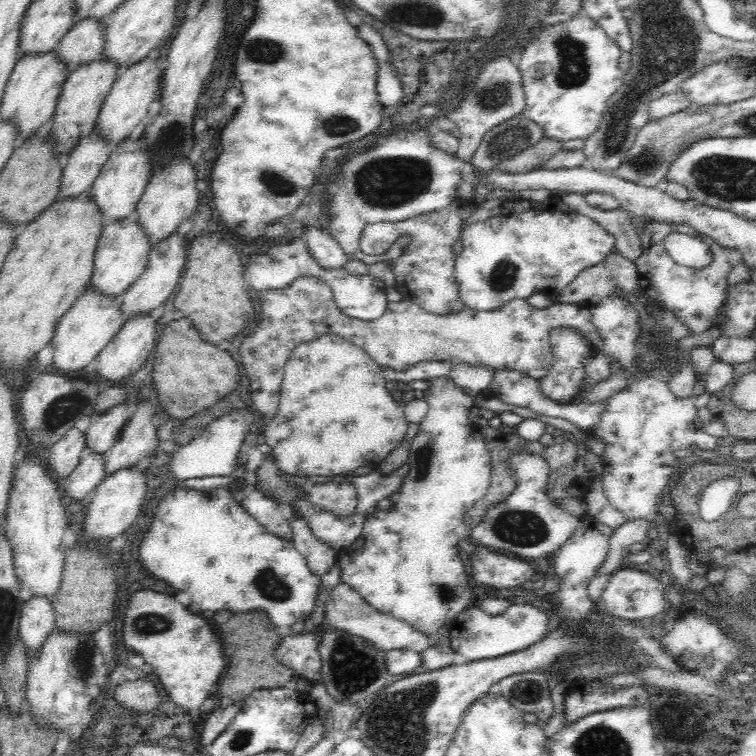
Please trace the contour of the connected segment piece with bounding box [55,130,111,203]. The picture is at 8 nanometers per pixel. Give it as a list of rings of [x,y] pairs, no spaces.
[[[95,130],[90,136],[86,136],[64,160],[55,202],[76,199],[86,194],[100,175],[110,153],[111,149],[95,134]]]

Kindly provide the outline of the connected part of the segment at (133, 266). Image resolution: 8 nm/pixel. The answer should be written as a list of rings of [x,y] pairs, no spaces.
[[[136,212],[124,221],[114,222],[102,227],[96,252],[89,288],[108,298],[120,298],[130,286],[140,278],[146,268],[150,255],[150,243],[137,225]]]

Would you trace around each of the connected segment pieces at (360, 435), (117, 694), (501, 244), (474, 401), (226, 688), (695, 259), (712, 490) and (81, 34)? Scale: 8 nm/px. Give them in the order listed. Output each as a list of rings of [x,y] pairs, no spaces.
[[[332,334],[320,336],[320,338],[316,338],[316,340],[312,342],[304,342],[304,344],[294,349],[294,352],[290,354],[290,360],[285,364],[278,412],[276,412],[270,420],[268,426],[262,427],[262,441],[272,448],[270,456],[274,458],[279,471],[286,475],[296,475],[300,477],[307,477],[312,474],[333,477],[334,475],[350,474],[350,472],[354,472],[356,468],[360,467],[377,467],[378,464],[404,440],[404,434],[406,434],[409,423],[404,416],[404,405],[398,403],[397,400],[388,393],[385,387],[386,381],[382,367],[377,365],[364,350]]]
[[[138,679],[135,682],[127,681],[120,684],[120,686],[114,690],[113,697],[109,700],[115,700],[117,706],[127,710],[127,712],[132,712],[134,715],[142,715],[154,712],[154,710],[158,708],[158,704],[160,704],[161,699],[152,682],[146,682]]]
[[[536,204],[536,210],[526,210],[524,214],[514,216],[500,215],[485,222],[474,222],[466,226],[462,232],[460,244],[462,252],[456,260],[454,277],[460,285],[460,295],[465,306],[477,312],[499,310],[510,300],[528,300],[532,294],[560,292],[566,288],[579,272],[596,266],[604,261],[616,248],[616,236],[607,232],[592,218],[575,214],[566,208],[558,210],[550,204],[544,208]]]
[[[448,375],[427,381],[423,399],[427,404],[426,416],[419,422],[414,438],[409,442],[410,470],[400,492],[391,500],[395,507],[390,511],[376,510],[366,518],[362,534],[348,547],[337,551],[342,567],[342,583],[351,586],[366,602],[382,614],[405,622],[427,636],[430,647],[451,648],[450,630],[455,618],[471,604],[469,571],[458,558],[458,540],[470,535],[463,514],[478,499],[486,496],[492,476],[491,457],[480,426],[478,399],[462,390]]]
[[[220,610],[210,620],[219,637],[222,656],[226,656],[226,668],[218,680],[214,696],[219,706],[241,704],[241,702],[256,690],[271,687],[287,687],[296,675],[278,664],[274,659],[275,645],[280,636],[277,635],[265,612],[254,610],[248,614],[231,614],[227,610]]]
[[[672,232],[663,239],[662,244],[674,262],[686,268],[702,270],[714,260],[713,250],[702,240],[689,235]]]
[[[724,478],[724,480],[718,480],[718,482],[711,482],[710,486],[703,490],[701,496],[699,504],[701,519],[704,522],[716,522],[727,518],[738,485],[737,478]]]
[[[88,18],[73,26],[61,38],[55,55],[65,68],[66,79],[74,70],[101,58],[103,28],[104,25],[97,20]]]

